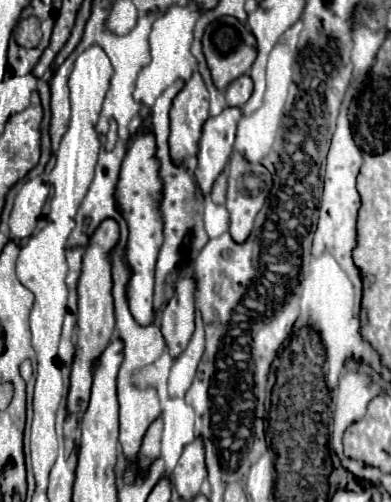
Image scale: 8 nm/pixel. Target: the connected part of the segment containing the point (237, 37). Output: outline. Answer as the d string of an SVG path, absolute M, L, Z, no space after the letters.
M222 17L214 23L210 23L204 31L202 37L202 47L204 47L204 55L212 73L212 81L216 85L218 91L226 91L226 87L248 73L248 69L252 67L254 59L256 59L256 39L254 35L248 31L248 27L244 23L240 23L238 19L232 17Z

